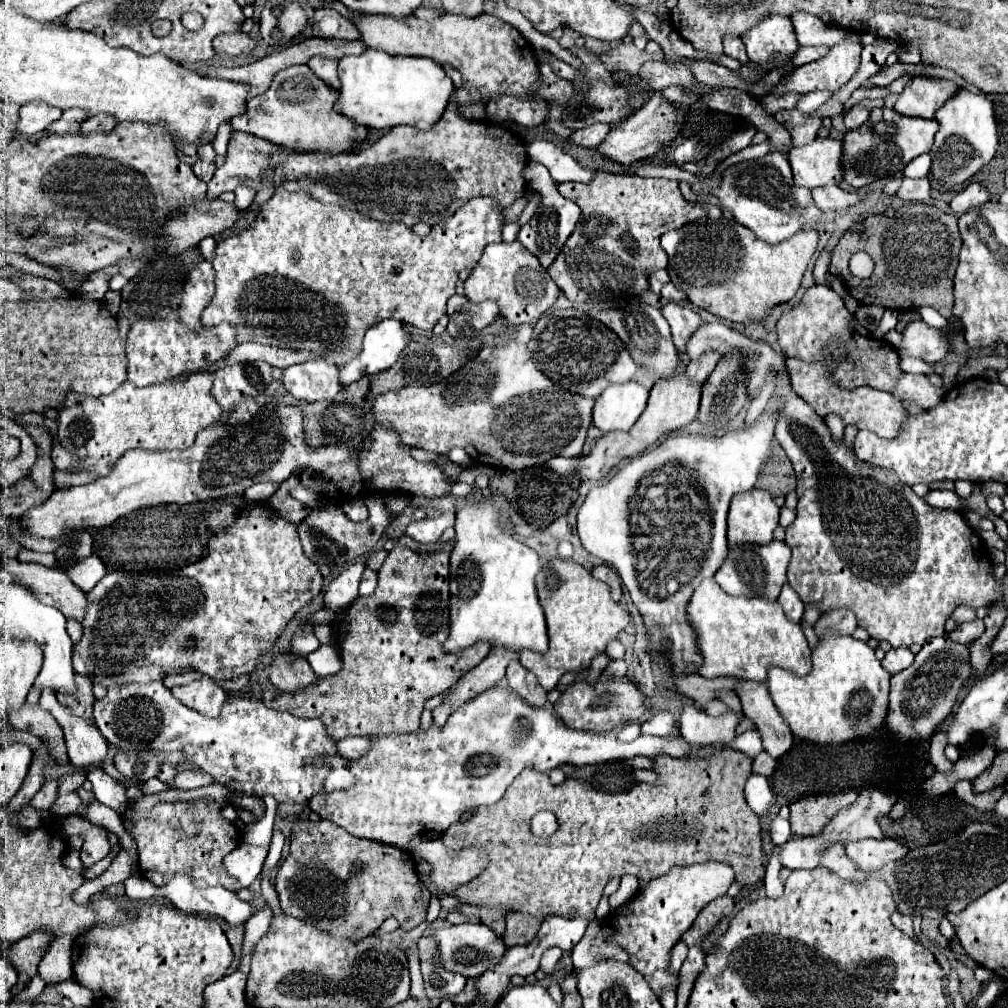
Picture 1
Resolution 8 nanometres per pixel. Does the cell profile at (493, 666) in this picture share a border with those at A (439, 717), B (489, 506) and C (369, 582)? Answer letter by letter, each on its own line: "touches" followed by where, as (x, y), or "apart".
A: touches (448, 704)
B: touches (505, 648)
C: apart

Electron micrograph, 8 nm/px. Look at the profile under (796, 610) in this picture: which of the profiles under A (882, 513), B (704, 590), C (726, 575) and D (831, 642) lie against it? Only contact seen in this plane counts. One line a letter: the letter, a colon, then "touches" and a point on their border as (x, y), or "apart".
A: touches (796, 592)
B: touches (786, 614)
C: touches (781, 589)
D: apart

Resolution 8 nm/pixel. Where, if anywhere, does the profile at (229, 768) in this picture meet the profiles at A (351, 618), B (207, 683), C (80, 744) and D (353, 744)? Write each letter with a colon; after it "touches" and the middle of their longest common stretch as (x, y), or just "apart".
A: touches (300, 717)
B: touches (198, 710)
C: touches (101, 733)
D: touches (338, 752)

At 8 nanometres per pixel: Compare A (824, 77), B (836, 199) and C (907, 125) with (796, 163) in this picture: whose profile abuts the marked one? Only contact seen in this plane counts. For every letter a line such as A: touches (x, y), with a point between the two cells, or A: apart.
A: apart
B: touches (824, 185)
C: touches (840, 160)

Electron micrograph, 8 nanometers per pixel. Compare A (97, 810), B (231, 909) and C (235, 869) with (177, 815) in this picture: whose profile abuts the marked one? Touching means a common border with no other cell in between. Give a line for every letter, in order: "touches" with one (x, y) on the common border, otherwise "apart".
A: touches (126, 830)
B: touches (199, 885)
C: touches (226, 868)

